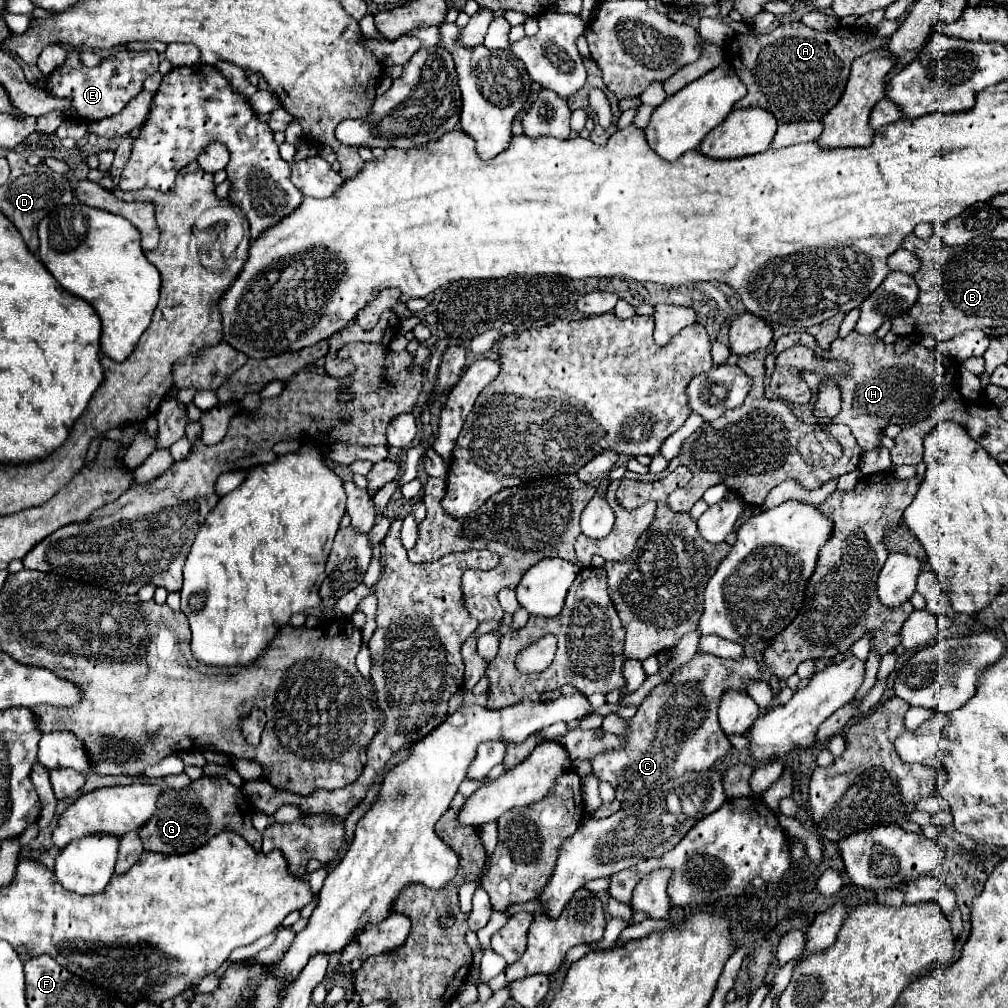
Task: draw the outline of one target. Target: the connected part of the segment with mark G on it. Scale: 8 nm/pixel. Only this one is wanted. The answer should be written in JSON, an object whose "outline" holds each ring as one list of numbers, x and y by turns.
{"outline":[[200,777,192,781,190,789,166,789,158,799,158,809,154,817,146,823,146,829,138,831,146,851,158,853,188,853,204,845,216,833,228,829,242,835,256,851,262,847,262,833,254,825,246,823,248,811,252,813,246,797,238,787,222,777]]}

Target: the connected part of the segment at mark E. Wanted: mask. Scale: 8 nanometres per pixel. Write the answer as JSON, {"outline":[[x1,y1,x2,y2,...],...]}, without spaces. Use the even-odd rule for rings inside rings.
{"outline":[[70,49,66,61,44,79,44,87,40,87,40,89,44,89,48,95,70,101,70,119,72,121,92,123,92,121,100,121,104,117,112,117,112,115,120,113,124,109,124,105,142,91,146,77,154,75,158,71,158,63,160,63,160,57,154,49,136,51,136,53,122,49,122,51,118,51,118,55,110,55,100,65,90,69,90,67,82,65,80,53,76,49]]}

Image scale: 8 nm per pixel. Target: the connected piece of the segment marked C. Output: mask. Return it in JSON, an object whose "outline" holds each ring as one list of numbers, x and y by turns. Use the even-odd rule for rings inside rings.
{"outline":[[698,651,688,663,648,693,638,707,638,713,628,721,630,733,624,735,626,745,598,755,592,761,594,775,600,781,610,781,614,785,618,801,634,803,650,789,656,789,670,779,682,777,688,771,710,769,732,749,728,737,720,731,718,705,724,693,746,691,744,679,760,679,760,663,754,657,720,659]]}

